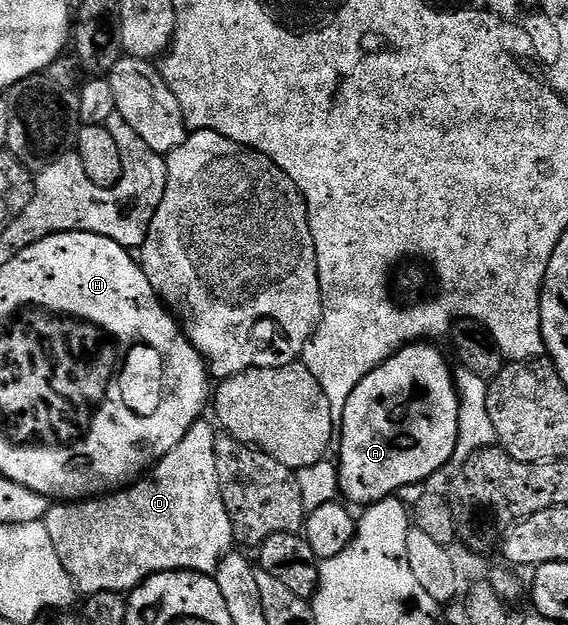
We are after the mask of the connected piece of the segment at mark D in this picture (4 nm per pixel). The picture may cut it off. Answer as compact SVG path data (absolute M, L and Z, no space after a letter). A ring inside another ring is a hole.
M207 420L195 422L193 428L189 428L189 432L185 432L185 436L181 436L181 444L177 444L177 448L169 451L160 462L156 462L146 474L132 482L130 486L110 494L96 496L90 500L55 504L48 509L45 521L49 540L53 540L53 548L57 548L57 556L61 556L61 564L65 564L65 572L69 572L69 576L75 581L75 589L80 595L86 596L114 590L130 592L136 586L140 586L146 578L151 578L155 574L163 574L167 570L192 570L195 574L214 575L223 557L232 553L235 533L233 524L229 520L229 512L225 508L225 500L221 500L221 488L217 480L217 452L215 451L217 430L210 421L208 422Z

